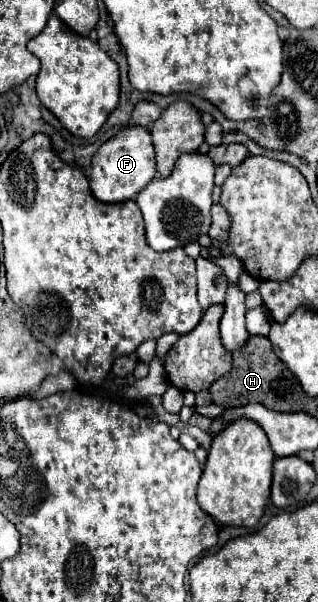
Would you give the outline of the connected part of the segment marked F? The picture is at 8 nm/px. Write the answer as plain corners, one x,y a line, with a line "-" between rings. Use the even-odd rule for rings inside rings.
127,126
121,132
117,132
113,138
109,138
93,156
91,162
91,174
89,174
89,188
93,196
101,202
125,202
135,200
135,194
139,194
153,178
155,178
155,150
151,142
151,134
147,128
141,126

